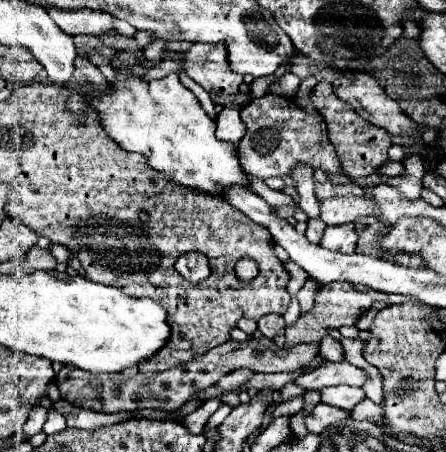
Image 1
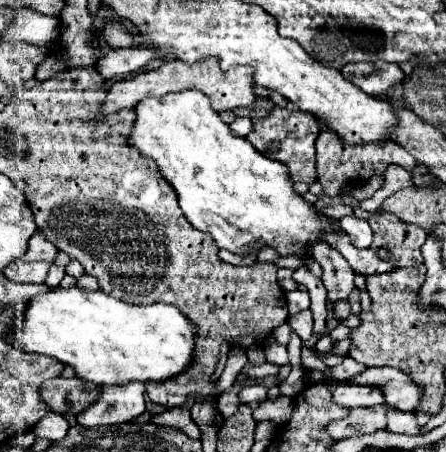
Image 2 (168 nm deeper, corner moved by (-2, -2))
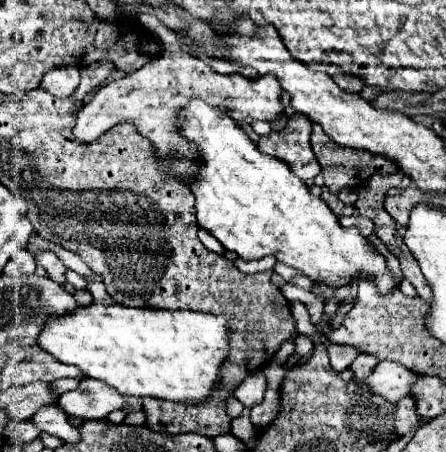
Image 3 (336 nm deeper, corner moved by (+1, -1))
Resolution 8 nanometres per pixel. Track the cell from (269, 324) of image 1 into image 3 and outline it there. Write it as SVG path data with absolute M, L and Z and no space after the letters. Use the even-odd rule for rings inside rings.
M325 339L325 345L329 349L329 359L335 371L345 371L351 367L351 363L355 361L355 357L361 353L359 349L349 349L347 345L337 345L329 339Z

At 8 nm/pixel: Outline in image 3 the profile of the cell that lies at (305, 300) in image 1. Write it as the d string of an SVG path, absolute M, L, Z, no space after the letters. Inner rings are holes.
M381 361L377 369L365 379L365 385L375 395L381 395L383 399L397 403L401 397L407 397L411 393L411 385L415 383L415 373L407 367L393 363L393 361Z

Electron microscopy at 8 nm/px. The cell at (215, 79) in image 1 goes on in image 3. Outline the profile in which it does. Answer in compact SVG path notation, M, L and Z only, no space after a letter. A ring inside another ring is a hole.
M157 57L127 77L103 85L79 111L73 135L79 143L87 145L113 125L133 123L137 131L153 143L155 157L167 167L165 177L175 177L187 185L189 173L193 173L193 151L189 149L189 143L181 143L175 117L185 105L189 105L191 99L203 99L221 111L239 111L245 115L245 123L251 125L253 121L271 123L285 113L281 93L283 89L273 75L263 75L259 79L247 79L243 75L219 75L201 57Z

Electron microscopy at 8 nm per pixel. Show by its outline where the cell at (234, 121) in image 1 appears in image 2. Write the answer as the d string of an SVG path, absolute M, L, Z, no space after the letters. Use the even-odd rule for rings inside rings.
M234 118L234 122L230 124L230 130L236 136L246 137L246 134L252 130L252 122L250 118Z

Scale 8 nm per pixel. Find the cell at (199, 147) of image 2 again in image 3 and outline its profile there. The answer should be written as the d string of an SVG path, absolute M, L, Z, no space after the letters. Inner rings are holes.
M193 99L189 107L181 111L179 119L183 135L189 141L195 141L201 151L199 173L189 185L197 201L197 223L215 239L219 239L225 249L237 253L247 261L273 255L277 261L301 271L313 283L325 283L329 287L349 285L361 275L373 277L373 283L381 295L391 293L399 287L393 271L387 269L385 257L365 237L361 237L359 229L341 227L337 215L327 207L327 203L321 197L311 195L311 189L305 187L305 183L289 169L289 165L261 153L257 145L247 137L247 133L229 115L207 105L201 99Z

